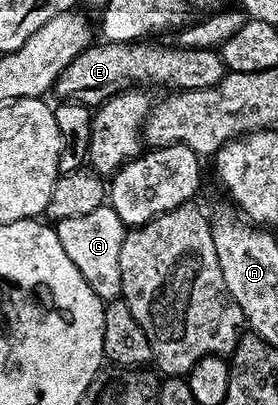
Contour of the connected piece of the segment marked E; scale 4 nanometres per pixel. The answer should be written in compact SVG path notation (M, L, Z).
M156 40L139 42L106 42L87 46L58 76L54 87L57 99L77 102L89 108L100 106L115 94L132 88L165 86L165 91L214 88L225 76L219 49L207 46L159 46Z

